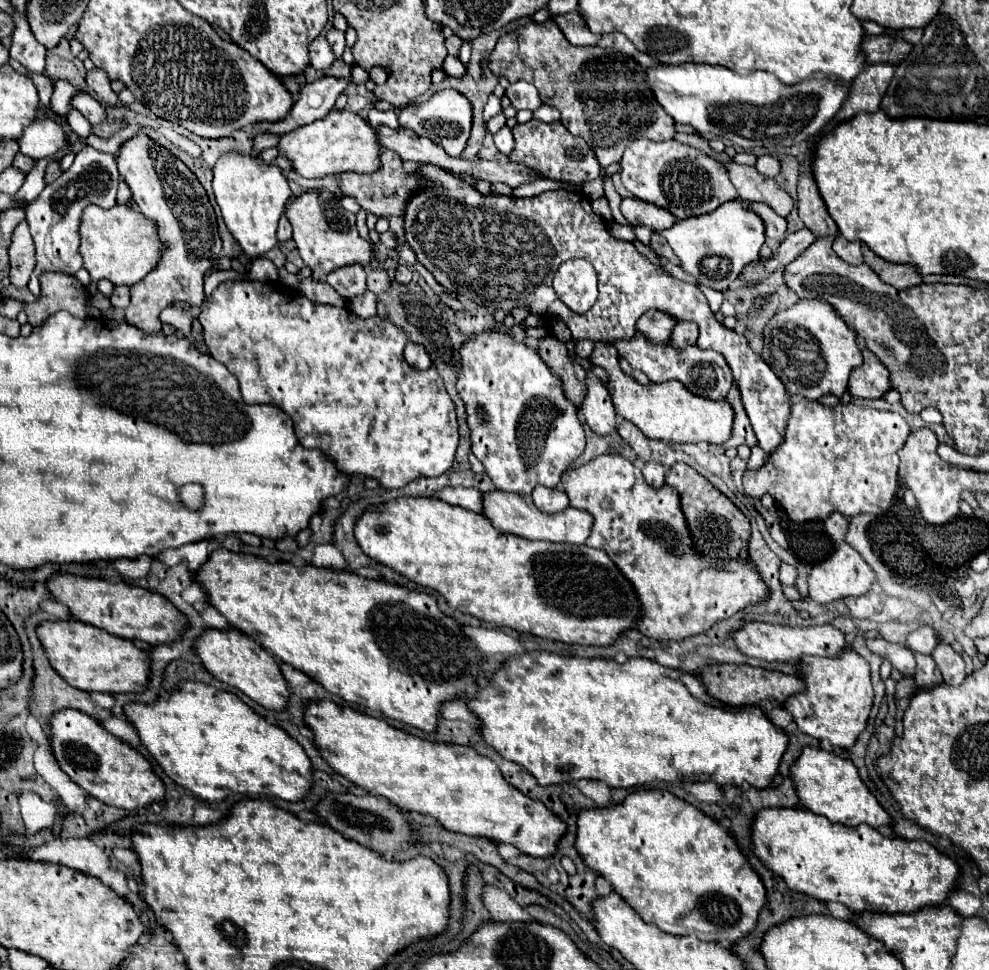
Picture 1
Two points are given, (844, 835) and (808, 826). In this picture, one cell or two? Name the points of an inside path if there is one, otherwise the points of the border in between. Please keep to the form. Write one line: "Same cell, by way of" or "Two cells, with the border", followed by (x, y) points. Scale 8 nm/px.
Same cell, by way of (826, 836)

